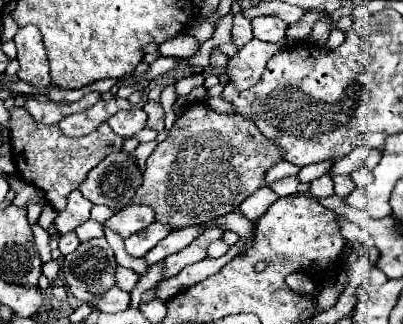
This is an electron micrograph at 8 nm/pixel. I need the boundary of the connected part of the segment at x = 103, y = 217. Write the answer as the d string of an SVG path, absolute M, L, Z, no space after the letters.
M93 205L90 212L90 219L93 219L100 224L104 224L108 218L113 215L112 209L104 205Z

